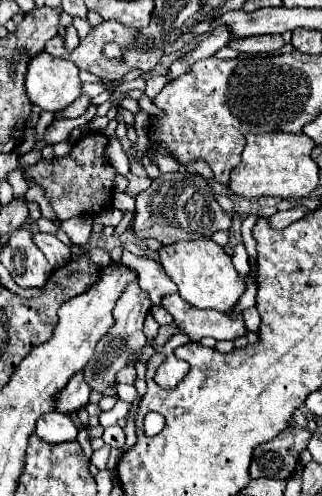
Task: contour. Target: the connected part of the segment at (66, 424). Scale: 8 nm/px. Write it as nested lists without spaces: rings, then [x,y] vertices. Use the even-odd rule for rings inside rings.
[[[53,411],[41,415],[35,428],[35,435],[47,443],[65,443],[77,437],[79,429],[67,414]]]

